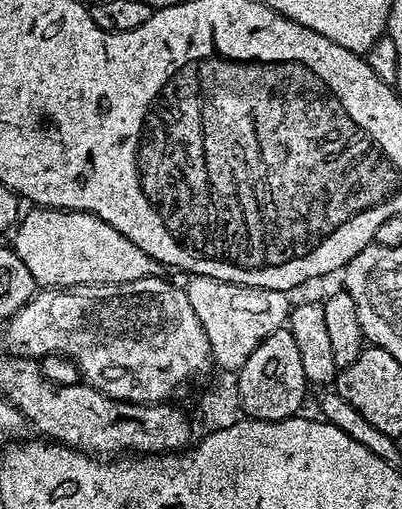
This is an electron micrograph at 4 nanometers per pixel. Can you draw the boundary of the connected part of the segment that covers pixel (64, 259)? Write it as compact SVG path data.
M30 208L23 213L17 227L16 249L24 260L38 288L68 286L115 286L157 275L159 263L150 258L128 236L116 232L112 224L94 214L79 210Z

